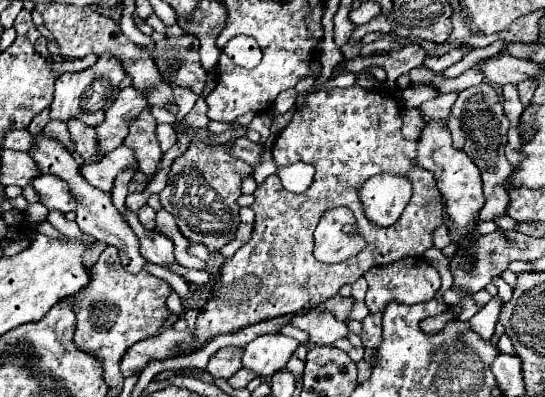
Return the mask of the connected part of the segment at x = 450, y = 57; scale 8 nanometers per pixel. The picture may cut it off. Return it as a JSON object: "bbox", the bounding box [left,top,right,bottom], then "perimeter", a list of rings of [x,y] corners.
{"bbox":[423,50,465,72],"perimeter":[[[451,50],[451,52],[443,54],[443,56],[427,56],[427,58],[423,60],[423,64],[425,64],[427,68],[431,68],[433,72],[443,72],[443,70],[445,70],[445,68],[449,68],[451,64],[459,62],[463,56],[465,56],[465,52]]]}

